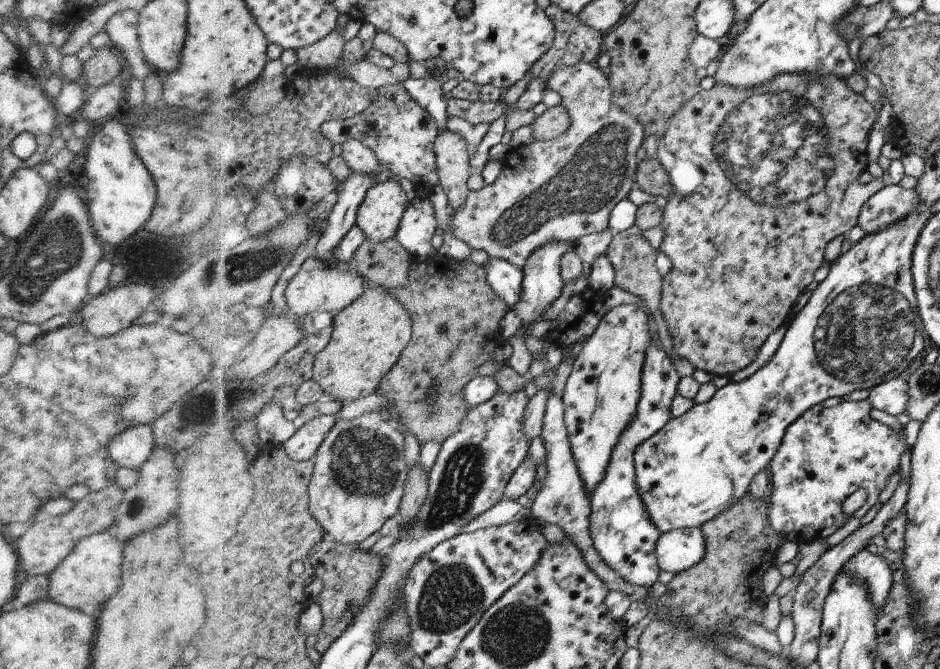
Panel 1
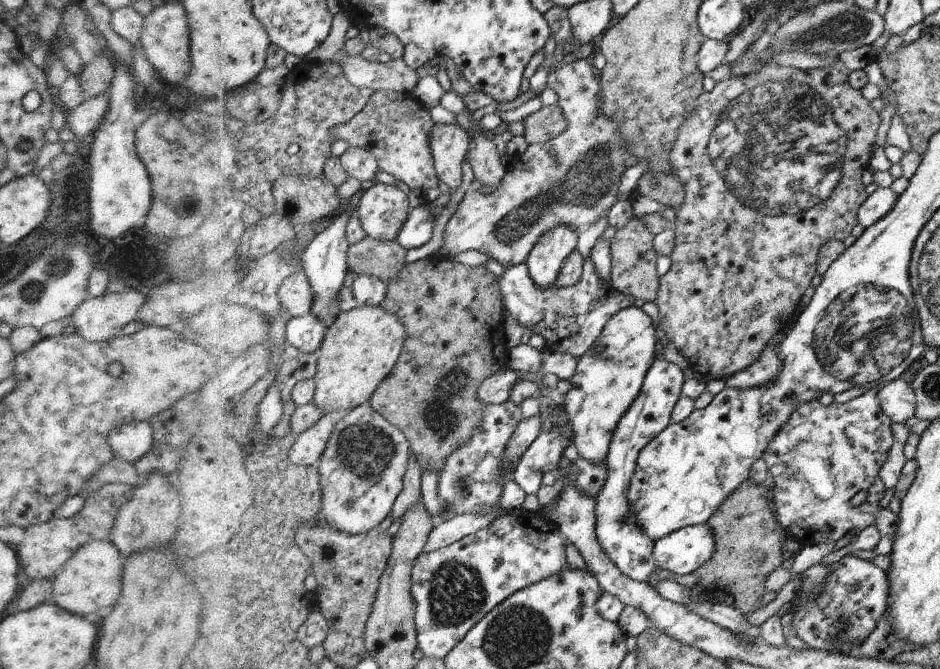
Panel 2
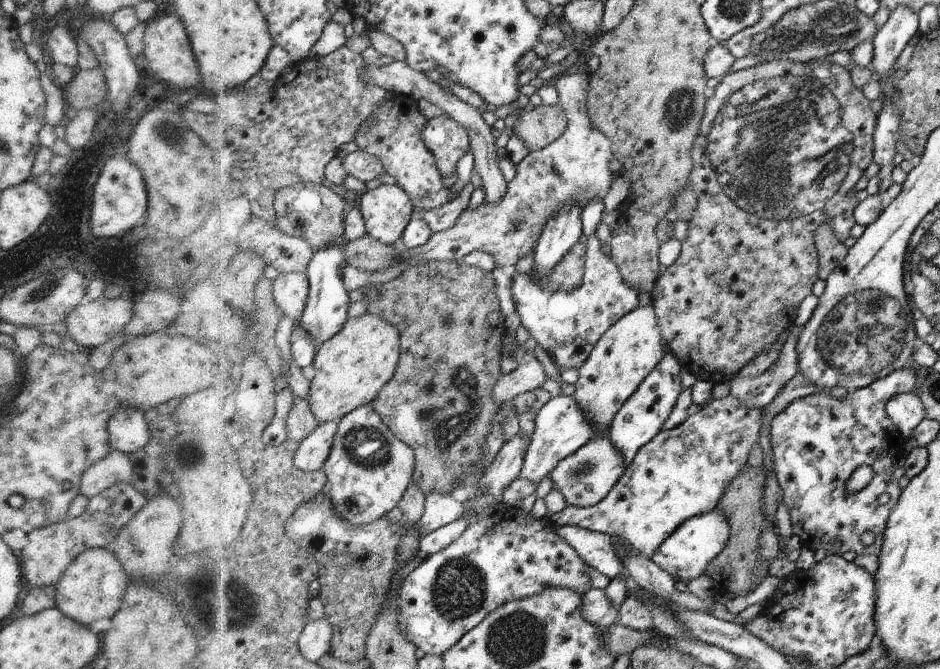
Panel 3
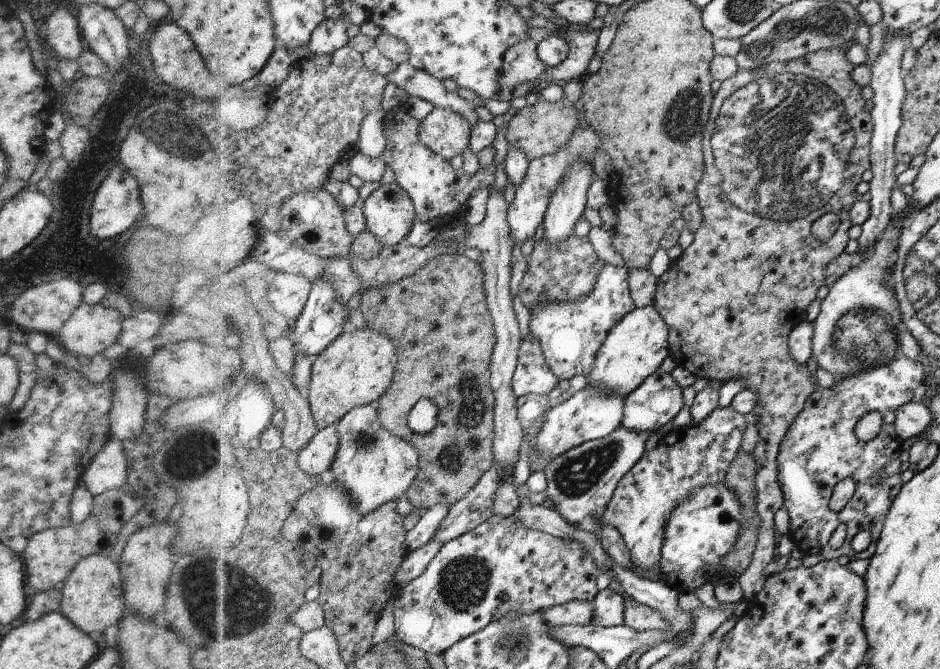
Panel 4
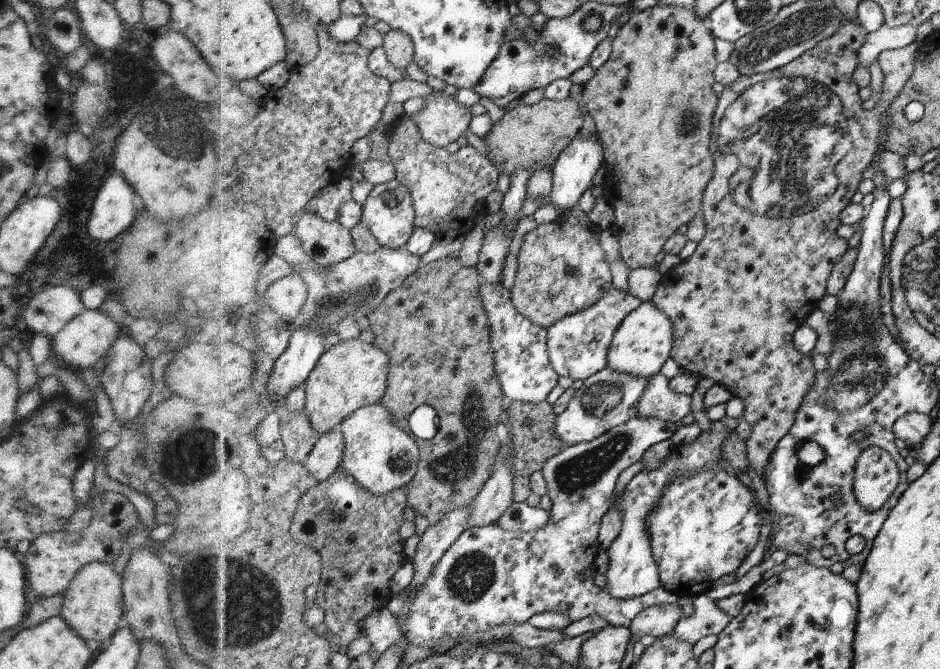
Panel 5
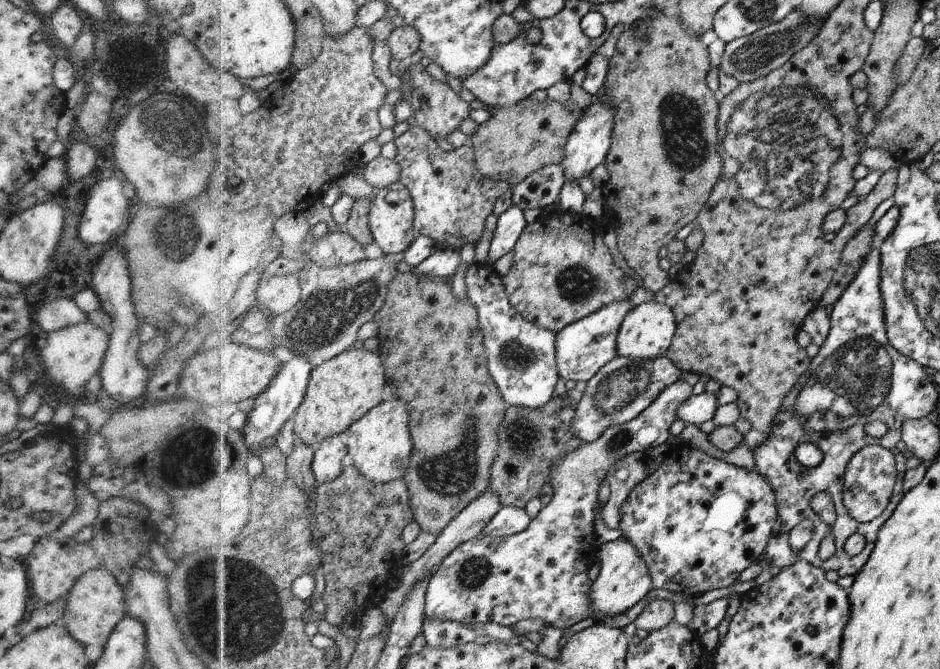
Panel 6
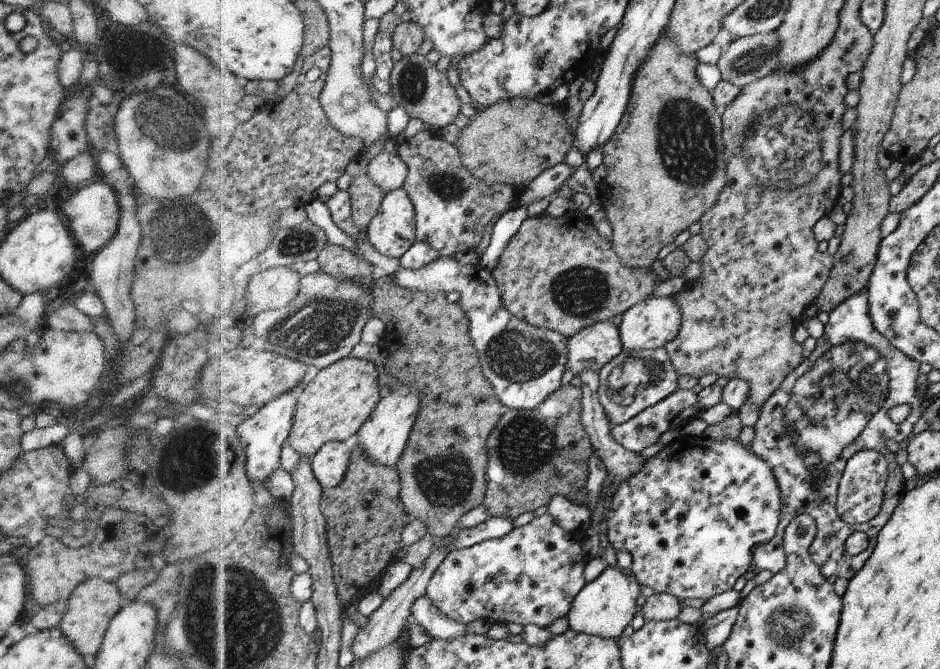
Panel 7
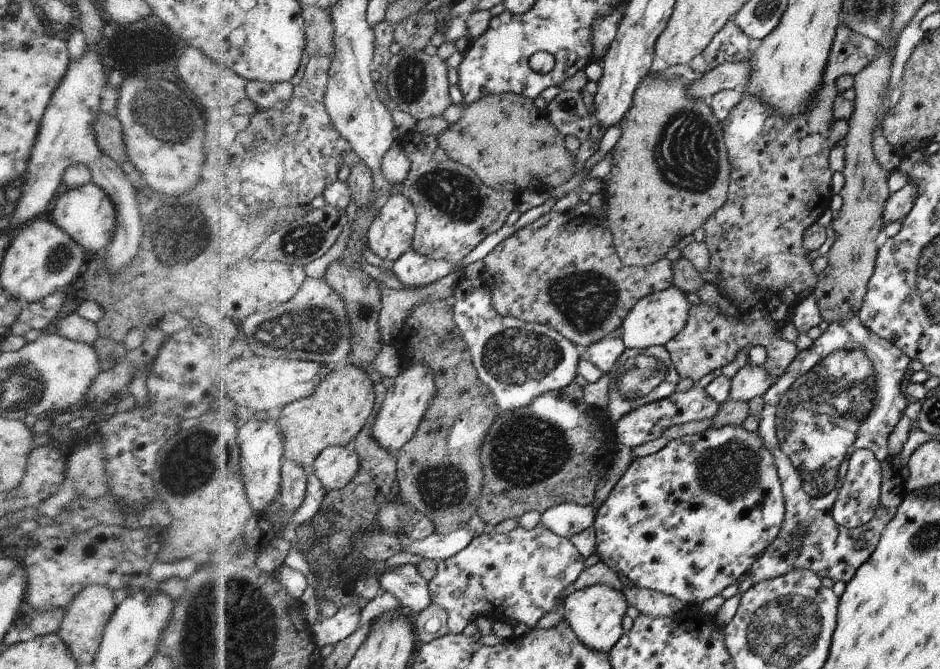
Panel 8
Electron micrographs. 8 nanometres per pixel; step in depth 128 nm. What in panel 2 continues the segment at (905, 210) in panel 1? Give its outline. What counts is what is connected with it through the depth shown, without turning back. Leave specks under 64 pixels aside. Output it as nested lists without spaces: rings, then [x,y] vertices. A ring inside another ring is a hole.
[[[878,187],[871,196],[863,202],[862,208],[858,209],[857,217],[860,224],[867,229],[876,224],[890,212],[897,201],[898,195],[890,188]]]

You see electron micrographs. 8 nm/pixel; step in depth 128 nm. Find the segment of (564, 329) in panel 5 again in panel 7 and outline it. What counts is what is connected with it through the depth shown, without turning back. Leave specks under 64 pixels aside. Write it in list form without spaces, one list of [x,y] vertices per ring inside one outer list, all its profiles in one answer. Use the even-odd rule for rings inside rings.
[[[612,321],[589,326],[567,338],[569,356],[566,365],[576,375],[584,369],[599,371],[625,349],[619,328]]]

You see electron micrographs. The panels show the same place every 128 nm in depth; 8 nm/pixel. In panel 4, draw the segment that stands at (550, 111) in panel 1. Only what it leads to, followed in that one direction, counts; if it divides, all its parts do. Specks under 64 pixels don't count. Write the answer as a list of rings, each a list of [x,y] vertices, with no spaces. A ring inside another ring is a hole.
[[[566,96],[558,102],[549,102],[540,97],[534,104],[526,105],[523,109],[511,112],[503,120],[506,128],[506,139],[510,148],[522,150],[529,162],[532,159],[555,155],[562,151],[569,144],[574,129],[580,126],[574,104],[575,102]]]

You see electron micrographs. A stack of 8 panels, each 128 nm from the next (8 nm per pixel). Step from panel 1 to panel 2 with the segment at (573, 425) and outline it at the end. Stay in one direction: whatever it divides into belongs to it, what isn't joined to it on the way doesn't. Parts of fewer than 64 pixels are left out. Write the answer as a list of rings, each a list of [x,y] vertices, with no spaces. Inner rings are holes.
[[[630,305],[619,314],[616,314],[616,318],[612,318],[612,326],[608,326],[607,329],[604,328],[594,346],[577,359],[576,372],[570,379],[572,388],[565,394],[563,407],[569,420],[572,446],[576,448],[577,454],[582,458],[593,463],[606,460],[607,454],[610,452],[613,430],[622,415],[638,396],[647,373],[656,361],[656,357],[659,356],[660,346],[654,332],[656,332],[656,329],[650,316],[640,307]]]

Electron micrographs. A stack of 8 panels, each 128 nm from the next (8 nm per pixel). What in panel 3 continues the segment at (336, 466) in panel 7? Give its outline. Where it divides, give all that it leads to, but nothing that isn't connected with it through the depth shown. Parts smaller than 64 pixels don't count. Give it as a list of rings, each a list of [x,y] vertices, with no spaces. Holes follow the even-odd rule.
[[[338,422],[322,423],[307,440],[301,443],[300,449],[295,455],[295,465],[307,472],[324,469],[328,458],[332,455],[338,434]]]

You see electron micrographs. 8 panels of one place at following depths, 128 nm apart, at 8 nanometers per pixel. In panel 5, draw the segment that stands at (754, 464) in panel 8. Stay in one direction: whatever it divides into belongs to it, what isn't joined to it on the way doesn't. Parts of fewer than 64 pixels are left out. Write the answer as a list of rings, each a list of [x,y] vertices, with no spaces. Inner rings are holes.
[[[720,468],[674,477],[655,509],[647,514],[662,588],[678,597],[702,595],[716,580],[736,572],[758,544],[764,524],[761,510],[754,491]]]

